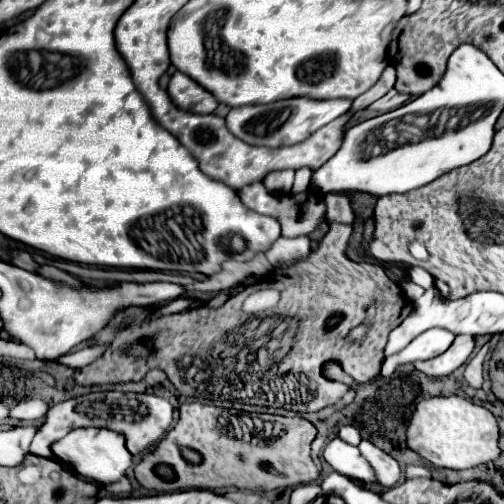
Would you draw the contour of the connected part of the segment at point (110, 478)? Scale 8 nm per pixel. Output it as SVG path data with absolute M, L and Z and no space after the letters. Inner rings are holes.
M94 427L76 429L76 431L70 431L64 439L52 443L50 449L60 461L70 465L80 477L94 481L98 485L110 485L120 481L120 477L132 465L132 455L126 449L124 437L110 429L94 429Z

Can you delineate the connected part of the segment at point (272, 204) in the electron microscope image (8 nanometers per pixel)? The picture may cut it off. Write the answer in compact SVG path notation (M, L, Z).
M252 183L250 187L240 189L238 195L240 195L242 203L244 203L248 209L278 219L280 225L282 225L282 235L284 235L284 237L308 235L308 233L312 233L312 231L318 227L320 221L326 219L324 197L314 195L312 191L306 191L306 193L300 193L300 195L290 195L290 193L286 193L286 195L274 195L274 193L268 193L262 183Z

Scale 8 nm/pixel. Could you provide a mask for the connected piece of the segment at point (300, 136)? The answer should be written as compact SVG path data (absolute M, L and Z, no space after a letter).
M306 97L284 99L284 101L276 101L268 105L244 105L244 107L230 109L230 113L226 115L226 127L230 129L232 135L242 139L244 143L262 145L262 147L284 147L284 145L294 145L308 139L314 131L328 125L342 113L346 113L350 105L352 105L350 99L314 101Z

